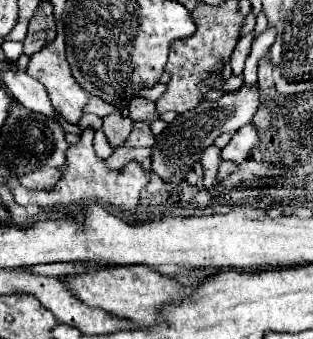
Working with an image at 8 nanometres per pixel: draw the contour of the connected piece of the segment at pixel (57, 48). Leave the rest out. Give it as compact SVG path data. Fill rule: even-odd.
M60 21L57 23L57 32L53 43L45 45L39 53L35 53L31 57L31 61L27 65L27 75L31 75L33 79L41 81L47 87L47 93L49 93L49 99L51 99L53 107L63 119L67 119L69 123L79 123L79 119L83 117L83 109L89 101L89 93L85 93L85 89L81 89L71 75L71 69L69 69L69 63L66 59L64 25Z

